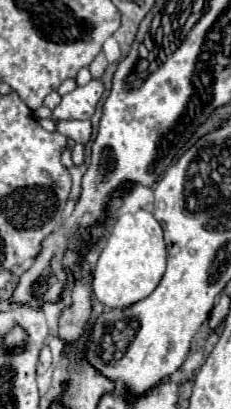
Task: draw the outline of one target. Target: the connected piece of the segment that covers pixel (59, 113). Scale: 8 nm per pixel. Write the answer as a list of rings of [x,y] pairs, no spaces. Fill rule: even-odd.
[[[99,79],[89,81],[85,87],[63,95],[61,103],[53,109],[53,121],[57,119],[89,119],[95,113],[97,101],[103,93],[103,83]]]

